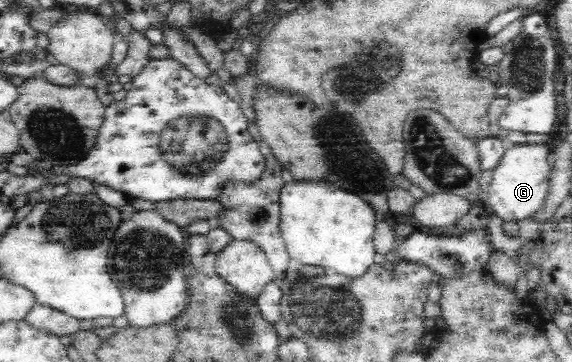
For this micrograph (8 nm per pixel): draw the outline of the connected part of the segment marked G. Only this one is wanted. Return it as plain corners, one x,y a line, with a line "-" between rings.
511,144
506,150
502,160
492,170
491,182
487,188
487,202
498,218
506,222
510,220
522,222
528,218
537,218
538,214
542,213
550,186
551,168
546,160
551,151
550,144
548,146

